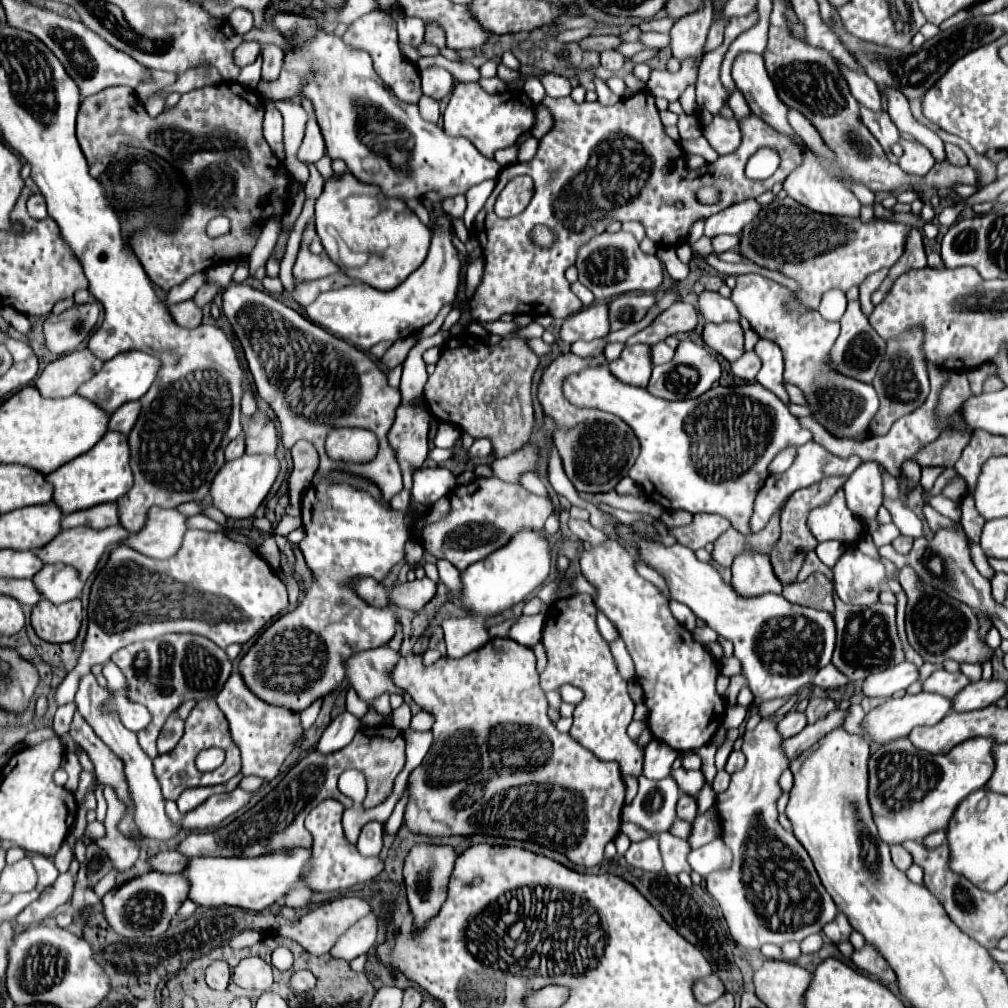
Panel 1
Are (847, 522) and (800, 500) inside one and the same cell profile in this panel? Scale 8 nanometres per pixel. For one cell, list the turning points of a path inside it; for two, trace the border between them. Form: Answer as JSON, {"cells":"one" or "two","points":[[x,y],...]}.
{"cells":"two","points":[[816,538],[812,536],[812,531],[808,528],[808,514],[811,514],[813,509],[826,505],[828,500],[831,500],[833,495],[840,489]]}

